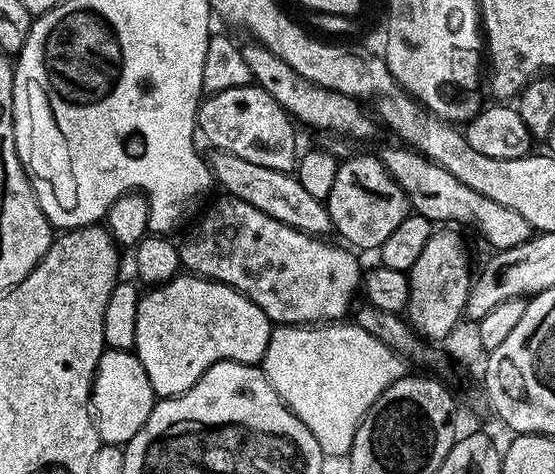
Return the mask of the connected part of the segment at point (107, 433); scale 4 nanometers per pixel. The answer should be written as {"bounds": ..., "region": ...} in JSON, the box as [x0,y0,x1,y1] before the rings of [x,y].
{"bounds":[90,349,158,445],"region":[[[106,349],[96,366],[96,377],[92,381],[92,398],[90,410],[92,424],[104,445],[126,445],[146,425],[146,417],[150,417],[152,408],[156,406],[158,397],[150,385],[150,377],[146,377],[146,369],[142,369],[142,361],[132,351],[113,351]]]}

